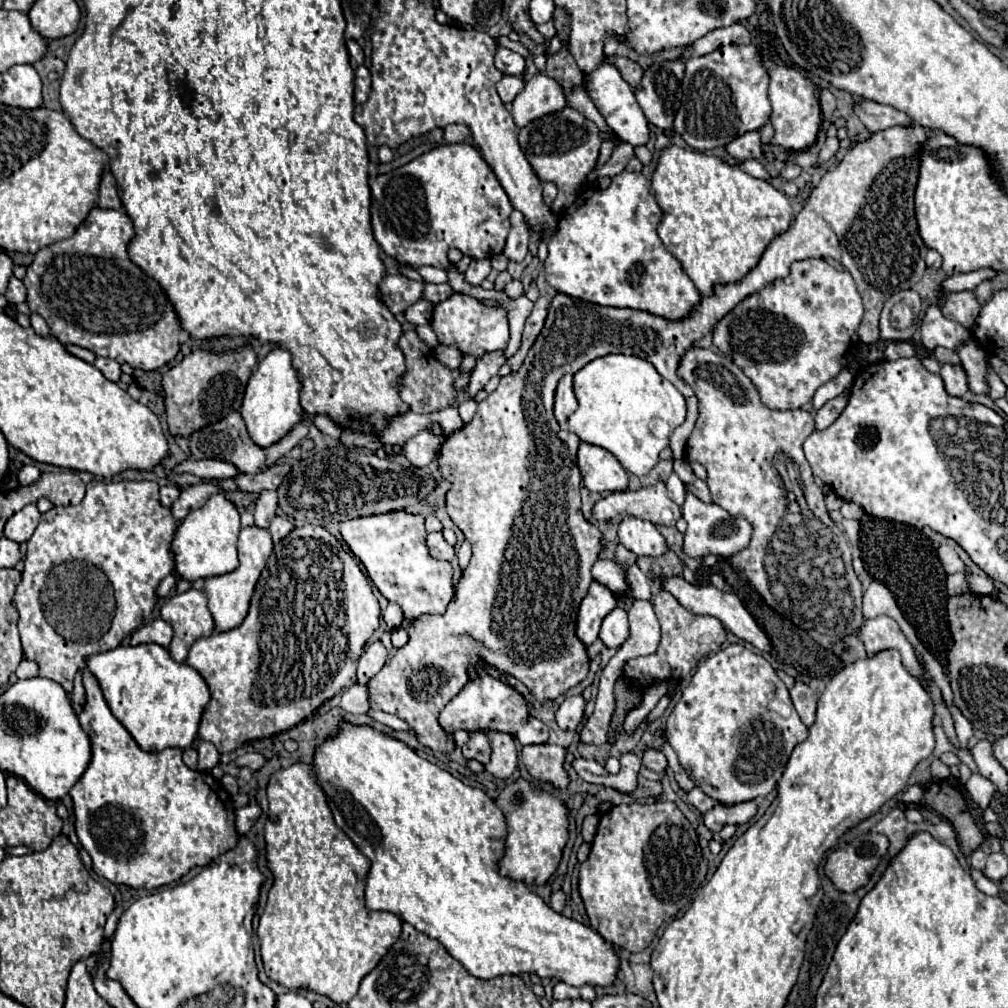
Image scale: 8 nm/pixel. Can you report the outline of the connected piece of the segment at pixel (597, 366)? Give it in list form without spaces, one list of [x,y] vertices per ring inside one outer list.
[[[606,355],[590,361],[574,375],[574,393],[578,399],[578,409],[568,417],[570,431],[584,443],[610,451],[632,475],[646,475],[658,463],[658,455],[664,447],[668,447],[672,431],[682,425],[686,417],[686,401],[682,393],[668,379],[660,377],[650,361],[640,357]]]

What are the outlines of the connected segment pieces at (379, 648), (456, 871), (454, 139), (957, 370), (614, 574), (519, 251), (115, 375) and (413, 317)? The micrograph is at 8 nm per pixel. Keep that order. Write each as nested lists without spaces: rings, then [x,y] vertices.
[[[372,641],[358,661],[358,683],[366,685],[384,665],[386,649],[380,641]]]
[[[342,725],[340,735],[336,735],[334,739],[326,741],[324,745],[316,747],[314,753],[314,773],[318,777],[320,787],[324,789],[326,797],[328,797],[328,805],[334,813],[336,825],[356,843],[356,847],[370,859],[370,873],[366,877],[366,907],[374,909],[374,911],[390,911],[394,915],[398,915],[402,921],[410,923],[414,929],[418,929],[420,933],[440,941],[446,951],[458,959],[466,971],[474,977],[480,979],[494,979],[498,975],[520,975],[520,973],[536,973],[540,977],[556,977],[568,985],[580,987],[584,983],[596,987],[604,987],[610,985],[616,979],[618,973],[618,957],[612,949],[612,945],[608,945],[592,927],[586,927],[574,919],[568,919],[556,911],[552,911],[538,895],[534,895],[524,881],[514,881],[510,877],[502,877],[500,875],[500,859],[504,857],[504,849],[506,849],[506,819],[502,815],[502,811],[496,807],[496,803],[482,791],[482,789],[474,789],[464,785],[462,781],[458,781],[456,777],[452,777],[448,771],[442,771],[440,767],[432,765],[430,761],[418,757],[406,743],[398,741],[398,739],[390,739],[370,727],[356,727],[356,725]]]
[[[448,125],[444,129],[444,139],[446,143],[464,143],[468,139],[470,131],[466,125]]]
[[[942,365],[940,371],[942,379],[944,379],[944,387],[952,397],[964,397],[970,389],[968,389],[968,377],[964,373],[962,367],[954,367],[954,365]]]
[[[600,559],[600,561],[596,561],[594,567],[592,567],[592,577],[594,577],[598,583],[602,583],[604,587],[608,587],[608,589],[614,593],[614,597],[622,597],[624,591],[628,589],[624,571],[620,569],[618,563],[614,563],[614,561],[610,561],[610,559]]]
[[[514,211],[510,215],[510,221],[512,221],[512,229],[510,229],[510,235],[506,239],[506,247],[504,247],[504,255],[510,259],[510,261],[524,261],[524,257],[528,255],[528,227],[524,223],[524,217],[522,213]]]
[[[96,357],[94,361],[94,367],[102,371],[102,375],[110,381],[118,381],[122,371],[120,371],[120,365],[114,361],[114,359],[106,359],[106,357]]]
[[[420,299],[420,301],[416,301],[414,305],[410,305],[410,307],[404,311],[404,317],[406,317],[406,321],[412,323],[412,325],[428,325],[430,319],[432,319],[432,309],[434,309],[432,303]]]

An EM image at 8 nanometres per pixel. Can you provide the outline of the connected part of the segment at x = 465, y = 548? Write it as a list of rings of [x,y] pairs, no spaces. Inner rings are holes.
[[[467,539],[464,540],[463,544],[457,552],[457,558],[461,570],[464,570],[471,558],[471,545]]]

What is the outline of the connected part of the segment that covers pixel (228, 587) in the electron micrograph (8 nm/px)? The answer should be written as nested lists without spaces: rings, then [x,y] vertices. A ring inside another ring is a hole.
[[[256,525],[252,527],[244,527],[240,531],[240,539],[238,539],[238,559],[240,559],[240,567],[226,573],[226,575],[216,575],[216,577],[208,577],[204,583],[204,591],[208,595],[208,609],[214,617],[216,629],[218,631],[228,631],[234,629],[236,625],[240,625],[240,621],[244,621],[246,613],[248,613],[248,605],[250,605],[250,597],[254,591],[254,585],[262,573],[262,569],[266,567],[266,561],[272,553],[272,535],[268,529],[260,529]]]

